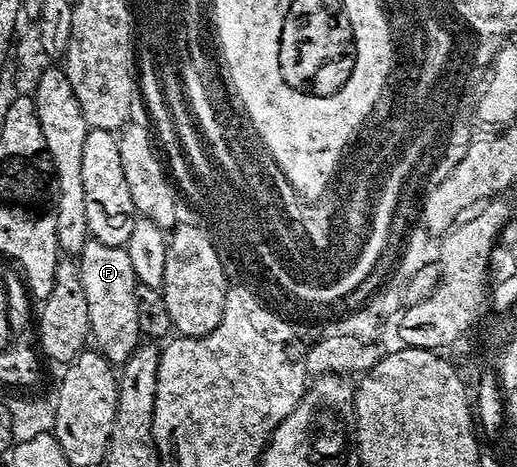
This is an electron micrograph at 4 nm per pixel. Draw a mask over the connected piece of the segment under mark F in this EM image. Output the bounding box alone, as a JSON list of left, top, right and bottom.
[77,239,143,367]

